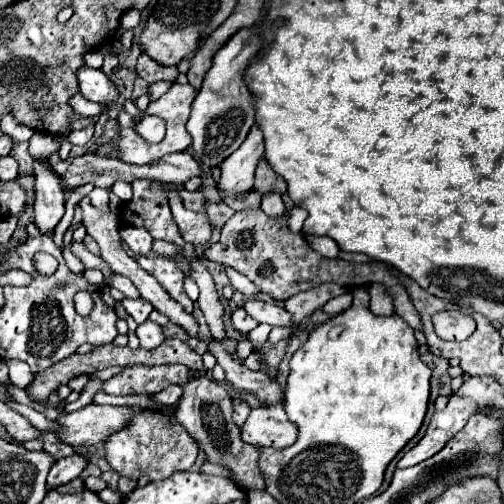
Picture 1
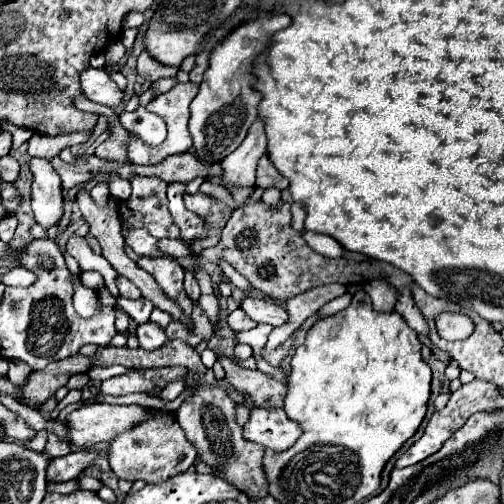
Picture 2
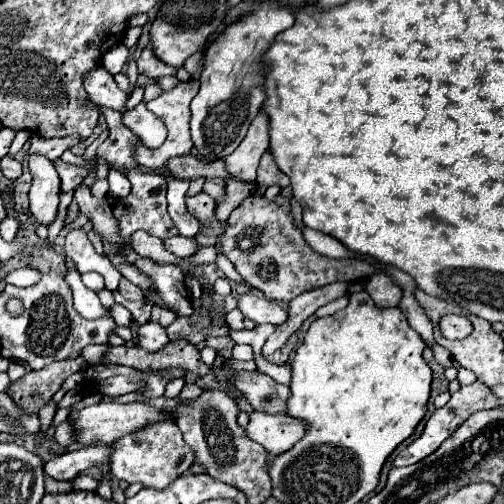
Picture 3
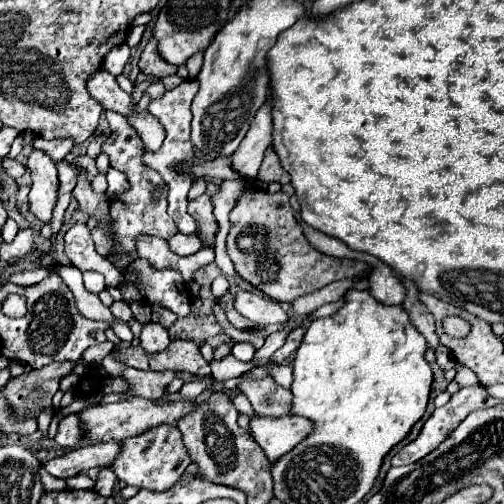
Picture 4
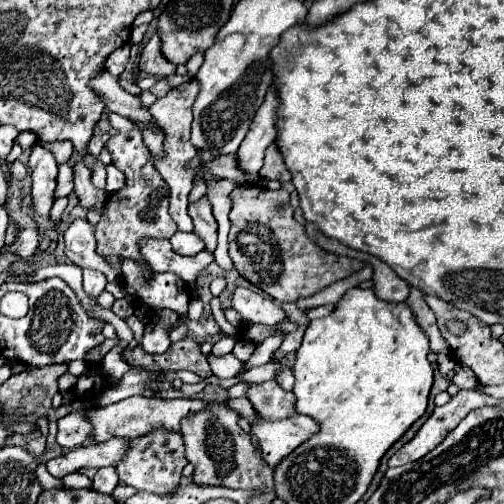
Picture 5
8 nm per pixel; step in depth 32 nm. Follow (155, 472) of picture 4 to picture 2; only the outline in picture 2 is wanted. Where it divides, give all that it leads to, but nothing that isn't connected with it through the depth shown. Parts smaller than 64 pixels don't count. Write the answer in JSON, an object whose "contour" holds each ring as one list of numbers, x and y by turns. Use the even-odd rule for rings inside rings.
{"contour":[[158,410,154,418,144,420,130,432,124,432,116,436,108,446,108,460,112,472,128,482,146,482,146,484,164,484,164,480,170,480,172,476,186,472,194,460,196,450,186,440,184,432,176,424,176,416,172,412]]}

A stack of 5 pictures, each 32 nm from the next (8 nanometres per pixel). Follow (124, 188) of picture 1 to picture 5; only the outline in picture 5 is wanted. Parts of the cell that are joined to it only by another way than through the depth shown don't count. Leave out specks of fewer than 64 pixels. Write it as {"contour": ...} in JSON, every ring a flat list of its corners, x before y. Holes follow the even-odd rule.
{"contour":[[110,162,108,178,106,178,106,192,118,192,122,186,124,186,124,174]]}

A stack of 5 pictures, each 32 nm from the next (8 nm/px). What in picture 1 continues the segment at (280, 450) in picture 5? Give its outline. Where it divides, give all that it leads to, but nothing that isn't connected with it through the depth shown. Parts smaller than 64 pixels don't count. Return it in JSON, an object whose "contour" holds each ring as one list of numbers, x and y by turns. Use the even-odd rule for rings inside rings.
{"contour":[[282,404,254,408,240,430,244,442,276,450,292,446,298,438,298,428,288,420]]}

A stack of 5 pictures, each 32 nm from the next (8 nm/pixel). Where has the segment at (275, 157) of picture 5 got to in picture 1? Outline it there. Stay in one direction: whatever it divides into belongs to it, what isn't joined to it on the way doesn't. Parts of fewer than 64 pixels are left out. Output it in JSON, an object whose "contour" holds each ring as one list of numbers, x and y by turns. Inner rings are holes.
{"contour":[[262,158,258,162,258,168,256,168,256,182,254,182,254,190,266,194,270,190,276,190,276,192,286,192,286,182,282,180,282,176,278,176,270,164,266,162,266,158]]}

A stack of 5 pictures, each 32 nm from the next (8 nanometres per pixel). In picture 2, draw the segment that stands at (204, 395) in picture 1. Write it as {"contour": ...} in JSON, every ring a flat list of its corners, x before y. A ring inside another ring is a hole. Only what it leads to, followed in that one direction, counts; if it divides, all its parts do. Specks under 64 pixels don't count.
{"contour":[[192,382,192,386,196,388,196,392,182,402,176,412,176,420,188,436,188,442,194,444,200,462,208,464,222,480,228,480,238,490,242,490,250,498,250,502,268,496,268,478,264,476,262,466,264,446,244,440,242,428,236,424,236,402,220,386,198,382]]}

